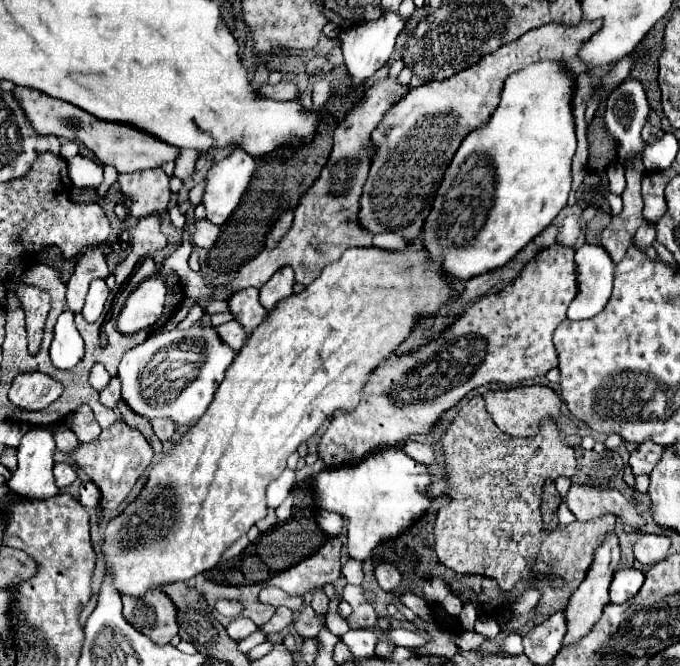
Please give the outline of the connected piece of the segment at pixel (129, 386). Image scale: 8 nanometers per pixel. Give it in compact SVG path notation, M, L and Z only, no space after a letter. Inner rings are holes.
M201 325L201 359L199 363L185 359L163 359L151 365L153 355L143 353L143 343L135 349L127 351L119 365L121 377L121 397L129 403L129 407L145 415L147 419L169 417L175 425L193 425L205 411L209 409L213 395L223 381L223 375L231 361L235 359L235 351L219 337L213 325Z

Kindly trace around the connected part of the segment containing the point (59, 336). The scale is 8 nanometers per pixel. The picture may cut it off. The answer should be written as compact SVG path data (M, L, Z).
M63 311L55 323L55 337L51 343L51 361L57 369L71 369L83 357L83 339L75 327L73 313Z

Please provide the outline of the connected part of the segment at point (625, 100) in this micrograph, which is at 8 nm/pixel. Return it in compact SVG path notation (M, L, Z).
M625 79L607 97L605 125L619 145L619 157L627 163L645 147L641 131L649 119L649 101L639 79Z

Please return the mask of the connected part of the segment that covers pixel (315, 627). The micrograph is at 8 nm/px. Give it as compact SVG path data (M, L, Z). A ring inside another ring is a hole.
M309 605L299 613L299 617L295 619L295 629L297 633L307 639L307 637L317 637L319 631L327 627L327 619L319 617L313 609L309 609Z

